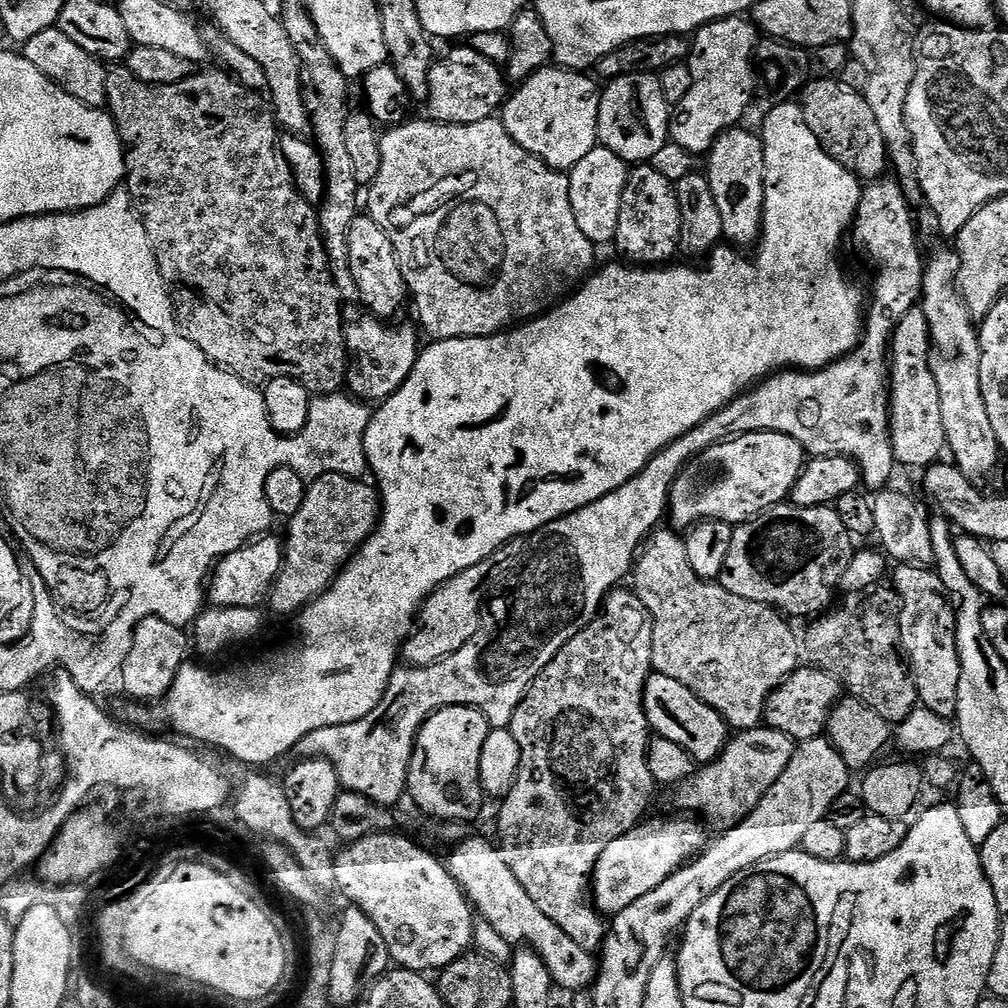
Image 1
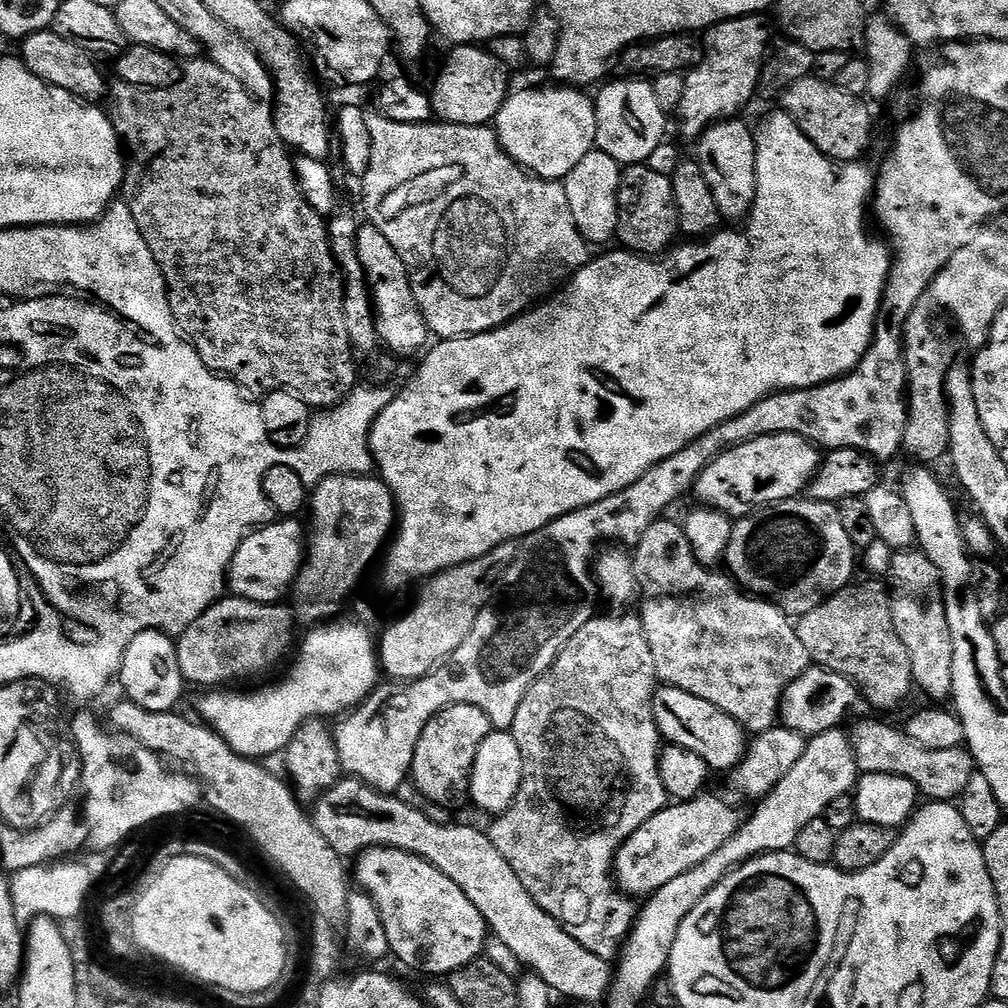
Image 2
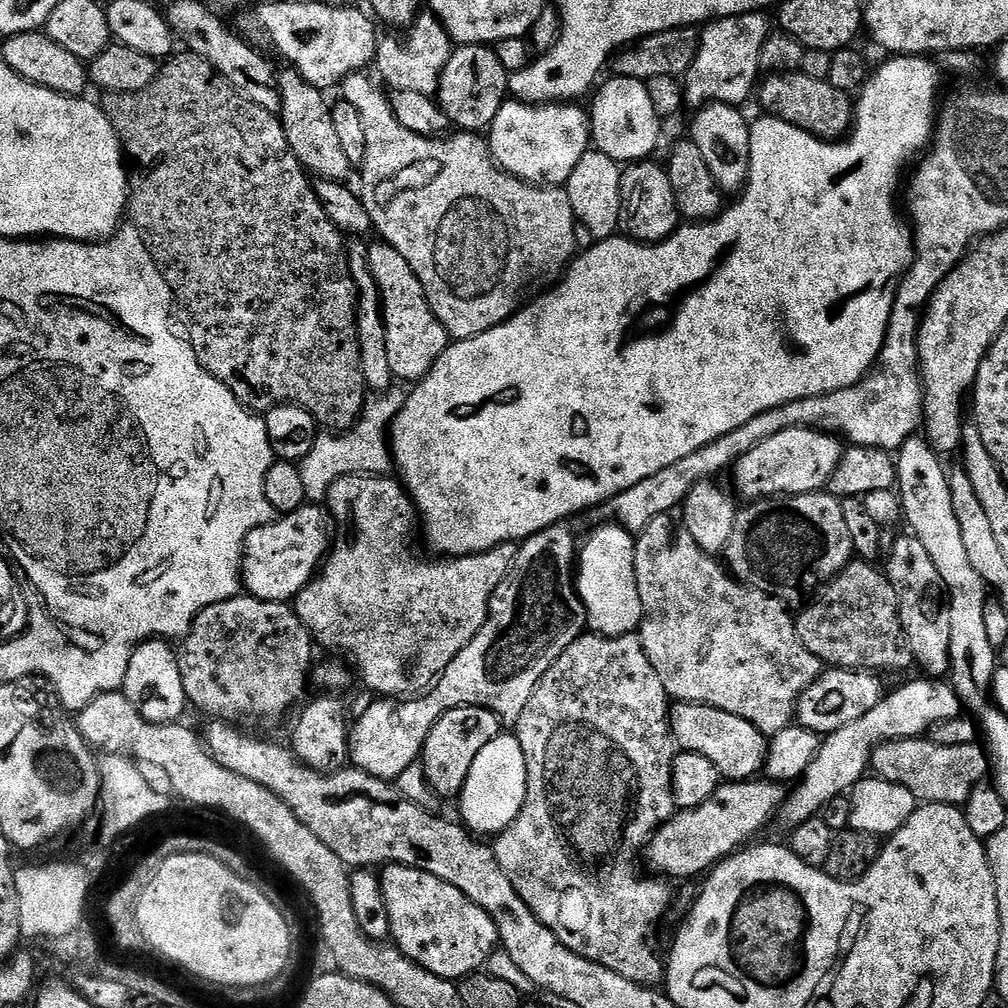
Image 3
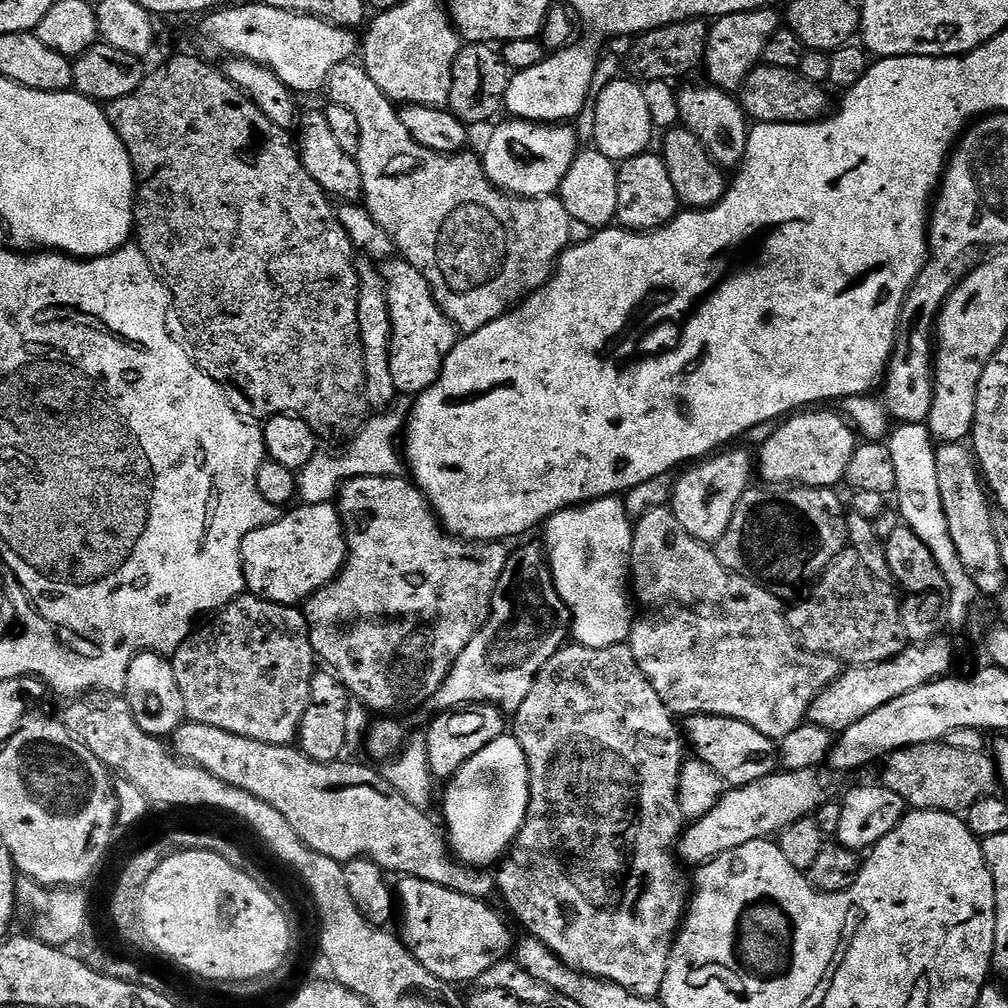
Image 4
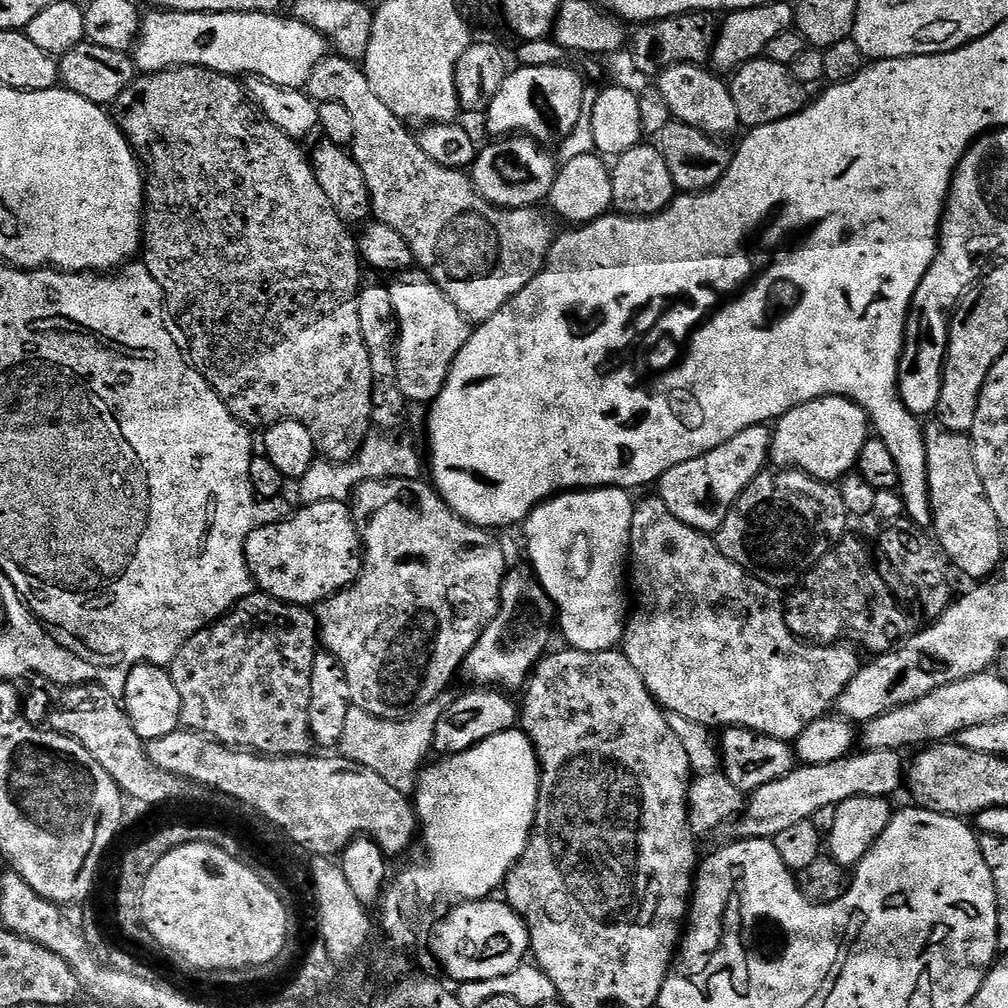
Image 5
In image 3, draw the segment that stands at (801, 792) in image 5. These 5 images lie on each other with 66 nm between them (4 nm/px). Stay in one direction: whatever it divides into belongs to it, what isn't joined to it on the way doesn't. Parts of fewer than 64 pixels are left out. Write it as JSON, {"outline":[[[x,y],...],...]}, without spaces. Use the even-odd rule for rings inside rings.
{"outline":[[[753,778],[721,783],[719,790],[702,802],[702,806],[677,811],[653,834],[646,845],[651,871],[664,878],[677,876],[680,880],[699,872],[707,873],[721,860],[743,849],[753,839],[751,836],[779,813],[785,799],[785,785],[775,780]]]}

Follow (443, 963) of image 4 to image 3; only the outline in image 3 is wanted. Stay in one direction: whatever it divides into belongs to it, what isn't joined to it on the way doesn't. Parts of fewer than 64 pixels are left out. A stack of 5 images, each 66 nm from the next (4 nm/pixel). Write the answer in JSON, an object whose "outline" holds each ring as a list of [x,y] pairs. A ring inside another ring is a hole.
{"outline":[[[385,864],[379,873],[380,885],[382,886],[382,898],[386,898],[386,914],[390,916],[390,930],[388,931],[391,943],[399,948],[400,952],[407,960],[412,960],[418,966],[422,966],[426,970],[430,970],[430,974],[438,974],[442,978],[453,982],[460,982],[465,977],[471,976],[473,973],[479,973],[485,967],[488,956],[492,952],[497,951],[500,935],[494,926],[494,922],[490,918],[490,914],[486,914],[486,910],[482,910],[482,906],[478,906],[474,902],[470,902],[470,898],[466,898],[466,894],[462,894],[462,890],[458,890],[454,886],[450,886],[450,882],[442,882],[442,878],[434,878],[434,874],[426,874],[426,870],[418,870],[411,868],[405,864]]]}

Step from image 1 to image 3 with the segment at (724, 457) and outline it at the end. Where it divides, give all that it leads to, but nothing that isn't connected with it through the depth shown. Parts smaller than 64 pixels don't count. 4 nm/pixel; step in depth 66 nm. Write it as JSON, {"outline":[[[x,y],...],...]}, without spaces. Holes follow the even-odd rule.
{"outline":[[[819,428],[782,430],[774,434],[774,438],[758,442],[754,450],[736,461],[730,472],[733,482],[736,483],[735,495],[741,501],[751,502],[783,495],[797,496],[807,492],[819,492],[834,474],[841,451],[841,441],[835,435],[822,432]]]}

